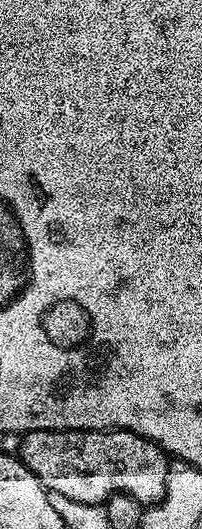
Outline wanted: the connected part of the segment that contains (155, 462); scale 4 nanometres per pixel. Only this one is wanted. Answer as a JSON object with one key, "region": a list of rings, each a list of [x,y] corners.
{"region":[[[125,429],[31,431],[22,436],[19,456],[44,489],[66,501],[104,506],[111,495],[129,493],[148,507],[161,501],[167,491],[169,454]]]}

